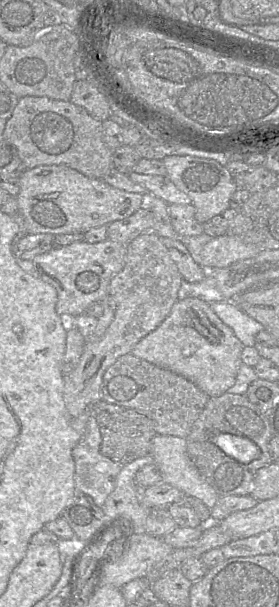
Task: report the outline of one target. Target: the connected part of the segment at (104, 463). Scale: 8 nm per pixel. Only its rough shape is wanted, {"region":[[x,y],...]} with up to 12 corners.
{"region":[[92,413],[72,449],[76,492],[98,507],[124,466],[100,453],[100,428]]}

